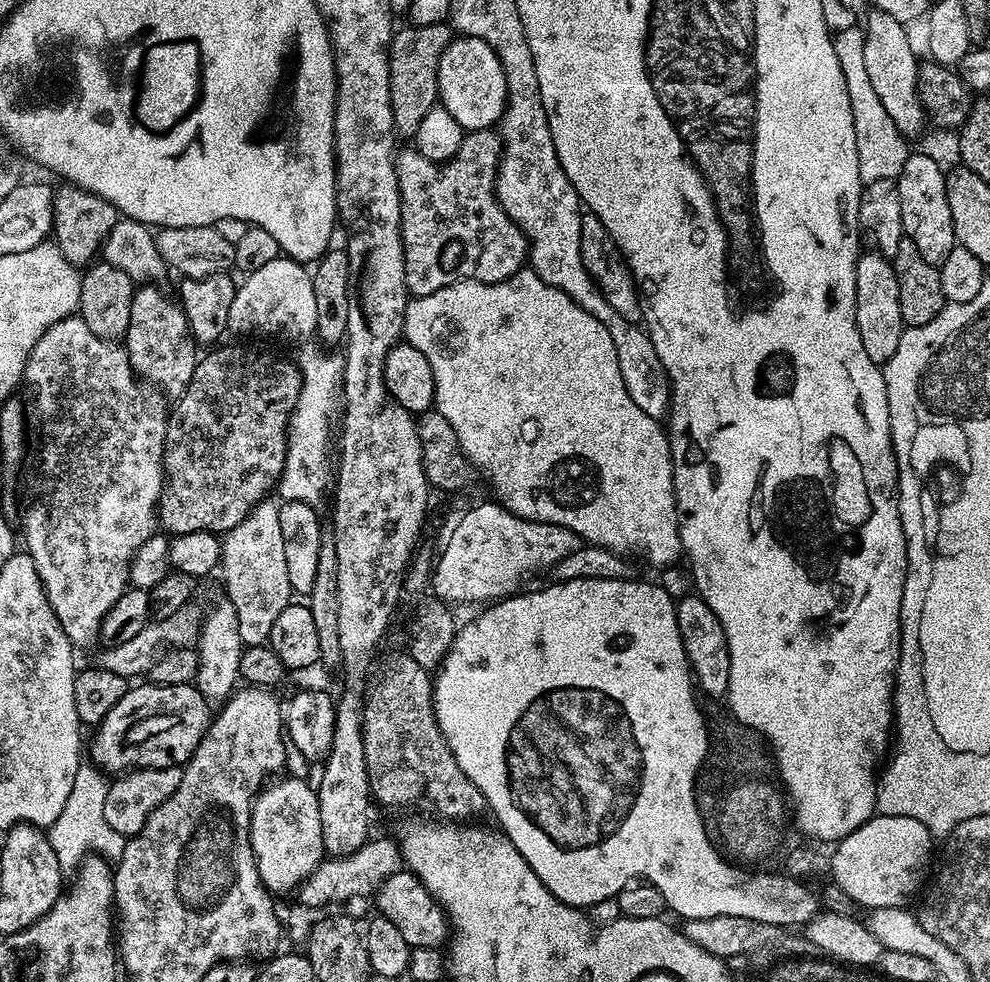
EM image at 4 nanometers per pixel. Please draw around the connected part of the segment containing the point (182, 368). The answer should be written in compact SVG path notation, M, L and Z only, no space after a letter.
M160 286L137 287L132 294L130 326L122 338L123 347L128 349L132 371L157 393L168 398L180 396L186 386L190 386L198 359L198 345L188 325L188 316L173 297L172 300Z

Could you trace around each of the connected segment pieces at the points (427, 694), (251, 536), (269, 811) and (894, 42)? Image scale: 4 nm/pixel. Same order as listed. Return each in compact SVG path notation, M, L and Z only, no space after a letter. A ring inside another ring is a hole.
M404 658L401 664L396 664L393 668L388 668L384 672L384 677L377 682L373 688L369 687L366 692L364 702L364 757L366 758L366 770L368 771L368 786L371 795L380 804L385 804L388 808L408 808L413 804L416 808L429 808L432 812L437 812L437 817L443 818L448 822L468 822L476 816L480 811L485 811L484 795L482 790L478 790L478 786L474 786L474 782L470 782L470 778L466 778L466 774L462 770L462 766L458 766L458 762L454 758L454 754L450 750L450 746L446 742L446 738L442 734L442 730L436 721L436 708L432 704L432 686L434 680L430 675L429 669L418 666L418 662L414 662L411 658Z
M265 498L242 523L222 536L222 573L228 587L226 599L236 611L240 643L244 646L265 643L273 635L278 614L282 614L294 596L286 574L286 549L282 547L279 513L280 504Z
M285 779L269 783L257 795L252 806L252 826L248 829L260 880L272 894L299 889L326 856L316 788L307 779Z
M872 10L867 15L868 21L862 24L867 77L870 78L879 101L886 108L890 122L897 127L900 135L904 138L919 137L925 131L926 117L916 89L918 59L916 60L916 52L908 41L908 32L904 29L907 27L898 18L885 12Z

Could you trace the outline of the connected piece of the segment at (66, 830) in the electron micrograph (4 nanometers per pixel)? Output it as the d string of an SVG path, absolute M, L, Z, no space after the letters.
M88 762L81 763L78 774L74 774L74 790L70 790L70 798L66 798L62 814L58 814L58 818L46 832L54 850L54 858L58 858L61 873L75 873L89 854L99 854L109 862L116 862L124 853L126 838L118 834L118 830L110 830L110 822L106 822L109 783L109 777Z

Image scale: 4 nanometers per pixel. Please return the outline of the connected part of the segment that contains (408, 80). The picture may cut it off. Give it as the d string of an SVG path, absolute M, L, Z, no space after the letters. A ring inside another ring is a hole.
M444 22L439 24L409 25L402 30L397 29L392 35L389 49L389 64L391 66L390 96L392 113L394 114L394 129L397 137L411 139L418 130L422 118L437 103L439 92L437 90L437 66L440 56L446 46L454 38L451 27Z

